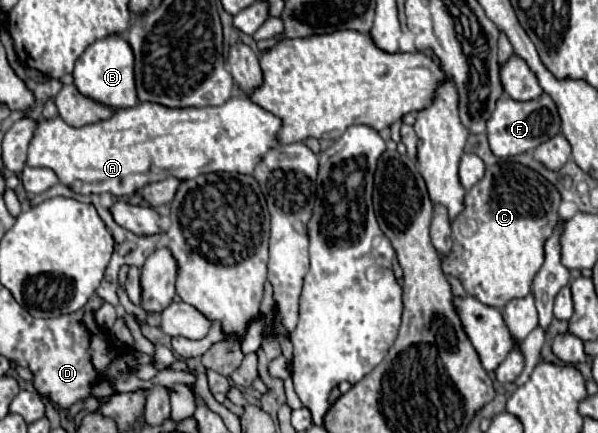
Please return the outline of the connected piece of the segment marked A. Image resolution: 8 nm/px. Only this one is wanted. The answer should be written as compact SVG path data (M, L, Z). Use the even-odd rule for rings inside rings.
M233 96L221 106L185 110L169 110L153 102L139 102L133 108L117 110L107 120L87 124L81 128L69 126L59 116L39 118L33 138L29 142L27 166L51 168L57 174L57 178L77 194L111 192L113 196L131 196L145 184L165 180L169 176L187 180L209 172L253 174L253 168L257 166L257 162L261 162L267 150L279 146L279 130L281 120L275 114L251 102L247 96Z

